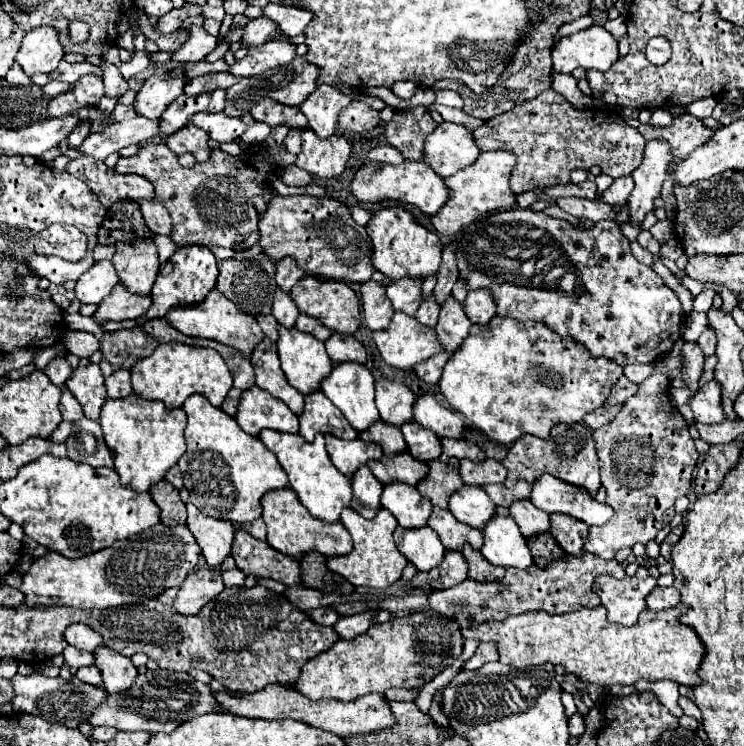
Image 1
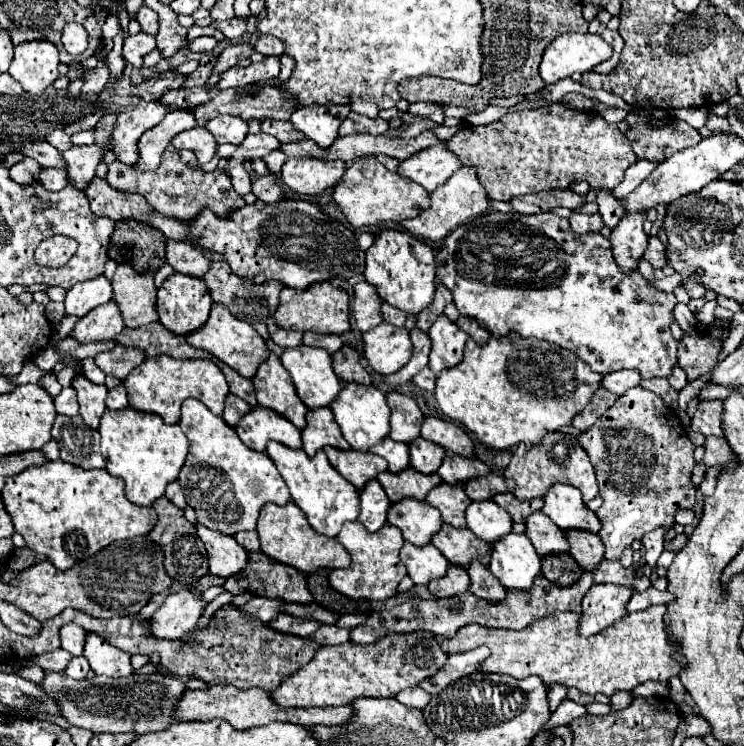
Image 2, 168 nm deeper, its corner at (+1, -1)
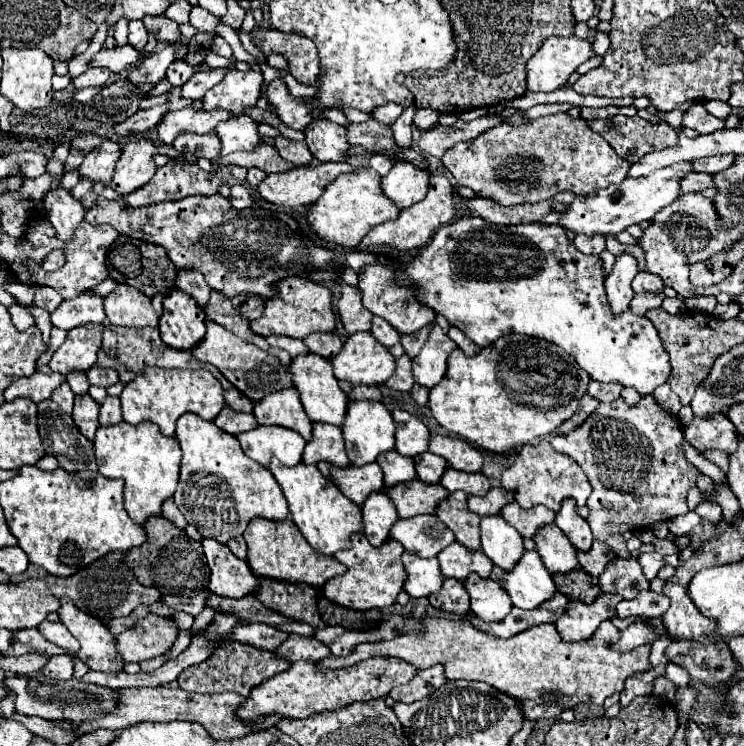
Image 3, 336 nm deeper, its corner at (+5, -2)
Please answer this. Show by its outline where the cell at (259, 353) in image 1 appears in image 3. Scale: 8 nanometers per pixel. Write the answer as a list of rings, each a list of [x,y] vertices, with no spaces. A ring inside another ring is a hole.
[[[296,388],[278,390],[274,394],[264,396],[260,402],[254,404],[254,416],[258,424],[284,426],[284,428],[296,430],[306,440],[310,440],[312,436],[312,422],[304,414]]]

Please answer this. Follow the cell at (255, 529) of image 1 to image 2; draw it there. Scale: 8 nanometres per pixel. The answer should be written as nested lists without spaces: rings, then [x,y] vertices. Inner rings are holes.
[[[240,531],[240,533],[234,535],[234,539],[236,539],[246,551],[258,551],[258,549],[260,549],[256,531]]]

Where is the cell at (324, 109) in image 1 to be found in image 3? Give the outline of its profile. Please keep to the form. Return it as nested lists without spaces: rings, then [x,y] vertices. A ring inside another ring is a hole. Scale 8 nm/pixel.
[[[312,120],[304,134],[310,152],[318,162],[340,162],[348,150],[346,128],[330,120]]]

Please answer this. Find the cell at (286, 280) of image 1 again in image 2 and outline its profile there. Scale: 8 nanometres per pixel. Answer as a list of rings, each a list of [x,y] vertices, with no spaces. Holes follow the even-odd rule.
[[[264,285],[264,297],[266,297],[266,303],[268,303],[268,311],[274,313],[276,311],[276,305],[278,305],[278,293],[280,293],[282,285]]]

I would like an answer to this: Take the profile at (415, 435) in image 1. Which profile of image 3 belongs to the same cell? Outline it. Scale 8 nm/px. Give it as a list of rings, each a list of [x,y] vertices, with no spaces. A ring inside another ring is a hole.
[[[424,452],[424,454],[418,454],[416,458],[414,458],[414,464],[416,464],[416,474],[418,474],[418,478],[422,480],[422,482],[428,482],[428,484],[432,484],[432,482],[440,482],[440,476],[444,474],[444,470],[446,470],[446,462],[444,462],[444,458],[440,458],[440,456],[436,456],[436,454],[432,454],[432,452]]]

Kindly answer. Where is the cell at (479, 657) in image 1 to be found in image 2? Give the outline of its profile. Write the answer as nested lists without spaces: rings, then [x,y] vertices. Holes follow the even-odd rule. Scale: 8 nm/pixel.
[[[478,647],[478,649],[472,649],[472,651],[466,651],[466,653],[458,653],[458,655],[450,655],[448,661],[440,667],[440,671],[428,679],[424,679],[420,683],[420,687],[424,691],[428,691],[430,695],[436,695],[440,693],[446,685],[450,685],[452,681],[464,677],[464,675],[470,675],[476,671],[476,665],[478,661],[484,661],[484,657],[488,657],[488,649],[484,647]]]

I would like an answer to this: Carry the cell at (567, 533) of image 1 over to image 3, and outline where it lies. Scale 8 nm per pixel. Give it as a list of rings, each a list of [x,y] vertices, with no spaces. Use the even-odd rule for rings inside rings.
[[[598,542],[584,554],[578,552],[578,564],[580,568],[584,568],[584,572],[592,574],[592,576],[600,576],[604,572],[604,566],[608,564],[608,560],[614,558],[614,552],[608,548],[608,544]]]

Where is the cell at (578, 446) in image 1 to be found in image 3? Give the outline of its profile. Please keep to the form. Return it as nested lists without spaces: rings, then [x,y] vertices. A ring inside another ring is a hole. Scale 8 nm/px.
[[[540,440],[536,444],[526,444],[520,450],[520,454],[516,456],[514,464],[504,470],[502,486],[514,490],[514,500],[522,508],[532,508],[536,504],[544,504],[546,508],[550,508],[554,512],[560,510],[560,502],[564,498],[576,498],[578,506],[584,506],[586,498],[592,490],[580,464],[572,462],[572,458],[568,458],[566,454],[552,450],[548,440]]]

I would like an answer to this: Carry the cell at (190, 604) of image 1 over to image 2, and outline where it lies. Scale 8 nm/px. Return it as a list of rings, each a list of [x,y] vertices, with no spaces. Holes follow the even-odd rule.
[[[188,589],[170,593],[158,611],[150,617],[148,633],[160,641],[174,641],[186,635],[198,623],[206,603],[200,595],[192,595]]]

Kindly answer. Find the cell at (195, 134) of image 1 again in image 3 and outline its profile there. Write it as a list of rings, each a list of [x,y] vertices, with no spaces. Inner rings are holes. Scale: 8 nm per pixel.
[[[180,134],[172,144],[180,154],[194,154],[208,160],[216,160],[220,154],[220,140],[212,134]]]

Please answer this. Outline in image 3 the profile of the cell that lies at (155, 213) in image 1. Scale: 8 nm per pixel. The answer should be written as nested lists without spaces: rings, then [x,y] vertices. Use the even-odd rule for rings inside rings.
[[[178,270],[176,274],[176,286],[182,292],[188,292],[196,302],[204,308],[206,300],[210,296],[210,286],[204,282],[204,274],[200,270]]]

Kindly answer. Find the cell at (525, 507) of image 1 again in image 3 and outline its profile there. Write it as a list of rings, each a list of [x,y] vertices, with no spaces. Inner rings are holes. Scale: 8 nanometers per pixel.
[[[544,524],[540,530],[536,530],[534,542],[548,572],[564,574],[578,568],[576,550],[572,550],[568,538],[556,530],[556,524]]]

